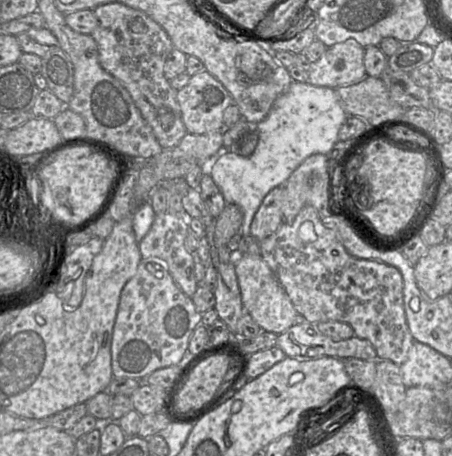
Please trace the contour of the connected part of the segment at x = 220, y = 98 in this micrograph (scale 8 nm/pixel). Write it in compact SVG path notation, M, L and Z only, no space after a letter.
M204 70L177 91L177 101L187 132L205 134L224 129L224 111L233 98L216 77Z

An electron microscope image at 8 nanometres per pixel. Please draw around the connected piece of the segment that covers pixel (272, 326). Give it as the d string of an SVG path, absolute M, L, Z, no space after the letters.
M244 254L235 262L242 304L262 330L281 334L295 324L297 311L274 273L261 256Z

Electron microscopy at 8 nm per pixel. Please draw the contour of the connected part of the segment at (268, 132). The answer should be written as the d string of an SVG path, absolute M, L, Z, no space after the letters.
M292 81L289 88L274 101L268 115L257 125L252 125L258 132L258 144L250 156L243 157L227 148L221 148L221 156L210 167L210 175L225 202L235 204L240 208L243 215L241 236L246 238L250 235L253 217L265 196L272 189L283 186L293 171L309 156L327 155L332 150L338 142L339 130L347 118L348 115L341 105L336 89Z

